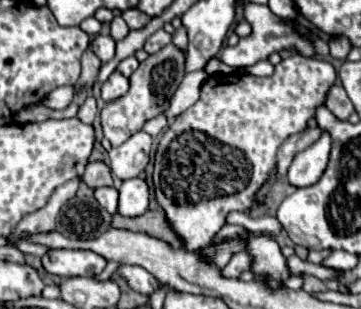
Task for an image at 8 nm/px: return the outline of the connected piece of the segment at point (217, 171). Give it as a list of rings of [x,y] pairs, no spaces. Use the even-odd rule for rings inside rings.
[[[290,55],[286,59],[282,59],[276,69],[274,69],[274,75],[272,77],[254,77],[254,75],[248,75],[248,73],[242,73],[242,75],[212,75],[208,77],[204,83],[202,83],[202,89],[200,89],[200,99],[190,107],[186,109],[182,115],[178,115],[172,125],[168,127],[168,131],[162,135],[160,143],[158,143],[158,149],[156,149],[156,159],[154,159],[154,173],[152,173],[152,181],[154,181],[154,199],[158,203],[158,207],[162,207],[162,211],[166,211],[166,221],[170,223],[170,229],[174,231],[174,235],[178,235],[178,239],[182,239],[182,247],[190,253],[196,253],[198,249],[206,247],[206,243],[212,241],[212,237],[220,231],[220,227],[224,225],[224,219],[226,219],[226,213],[230,211],[248,211],[252,207],[252,199],[254,199],[254,193],[258,191],[258,187],[262,187],[262,183],[266,181],[268,173],[272,171],[274,163],[276,163],[276,151],[278,147],[282,145],[282,141],[294,133],[300,133],[308,127],[308,119],[314,117],[314,109],[318,105],[324,103],[326,99],[326,93],[328,89],[334,85],[336,81],[336,71],[334,67],[320,59],[320,57],[302,57],[302,55]]]

